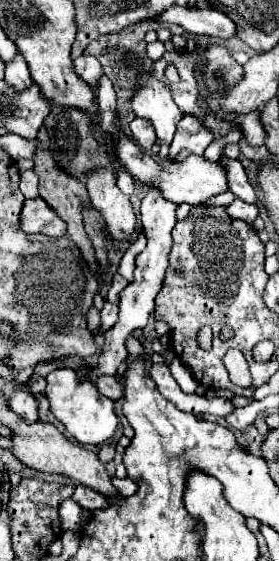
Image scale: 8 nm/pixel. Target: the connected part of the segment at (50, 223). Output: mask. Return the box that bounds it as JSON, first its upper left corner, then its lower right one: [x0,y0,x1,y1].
[20,198,66,238]

